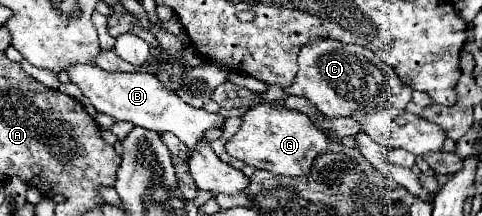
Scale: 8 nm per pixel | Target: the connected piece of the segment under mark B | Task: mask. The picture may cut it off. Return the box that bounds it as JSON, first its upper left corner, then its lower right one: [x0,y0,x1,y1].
[65,64,225,148]

